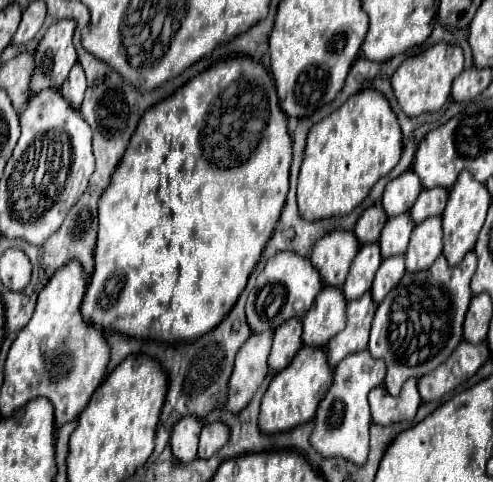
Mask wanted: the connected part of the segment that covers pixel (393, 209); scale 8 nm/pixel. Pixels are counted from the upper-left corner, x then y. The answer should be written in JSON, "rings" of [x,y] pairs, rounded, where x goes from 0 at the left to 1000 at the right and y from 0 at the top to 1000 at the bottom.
{"rings":[[[824,355],[811,367],[787,376],[779,405],[775,405],[775,434],[787,450],[815,446],[832,438],[836,421],[856,396],[856,380],[840,355]]]}

